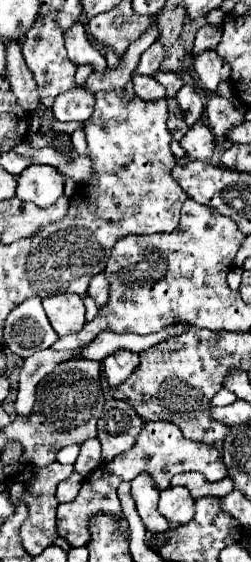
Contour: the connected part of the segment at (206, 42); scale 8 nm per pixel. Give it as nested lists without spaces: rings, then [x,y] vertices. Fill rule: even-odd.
[[[206,23],[206,25],[196,33],[194,55],[202,53],[202,51],[206,51],[206,49],[214,49],[218,41],[220,41],[220,27]]]

